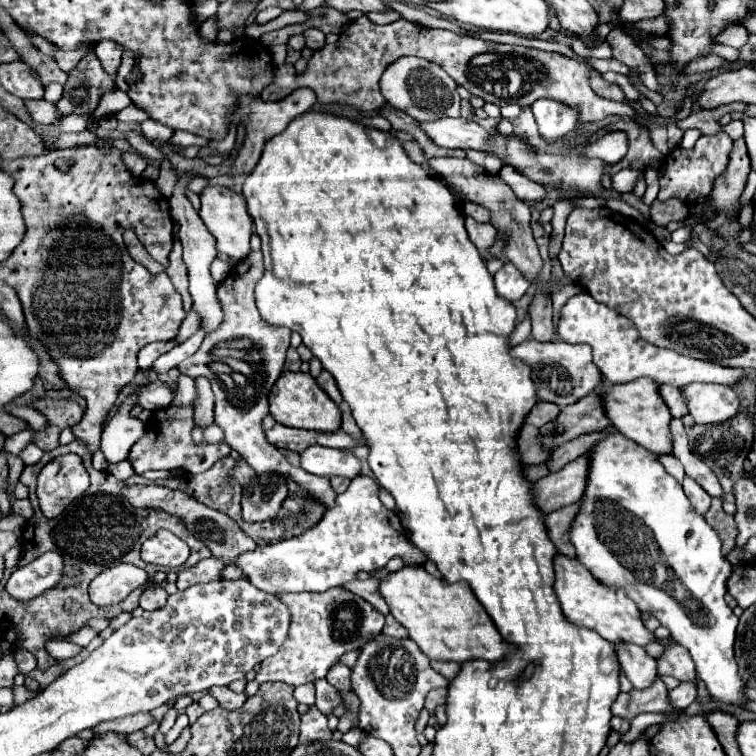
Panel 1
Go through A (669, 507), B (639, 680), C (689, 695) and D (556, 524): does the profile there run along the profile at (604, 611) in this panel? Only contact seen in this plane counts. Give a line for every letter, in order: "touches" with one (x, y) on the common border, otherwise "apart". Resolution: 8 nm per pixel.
A: touches (608, 585)
B: touches (629, 642)
C: apart
D: touches (566, 555)

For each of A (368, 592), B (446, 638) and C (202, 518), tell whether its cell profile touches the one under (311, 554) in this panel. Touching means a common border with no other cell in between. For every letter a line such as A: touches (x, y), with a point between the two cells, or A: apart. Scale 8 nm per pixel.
A: touches (350, 581)
B: touches (414, 564)
C: touches (243, 553)

